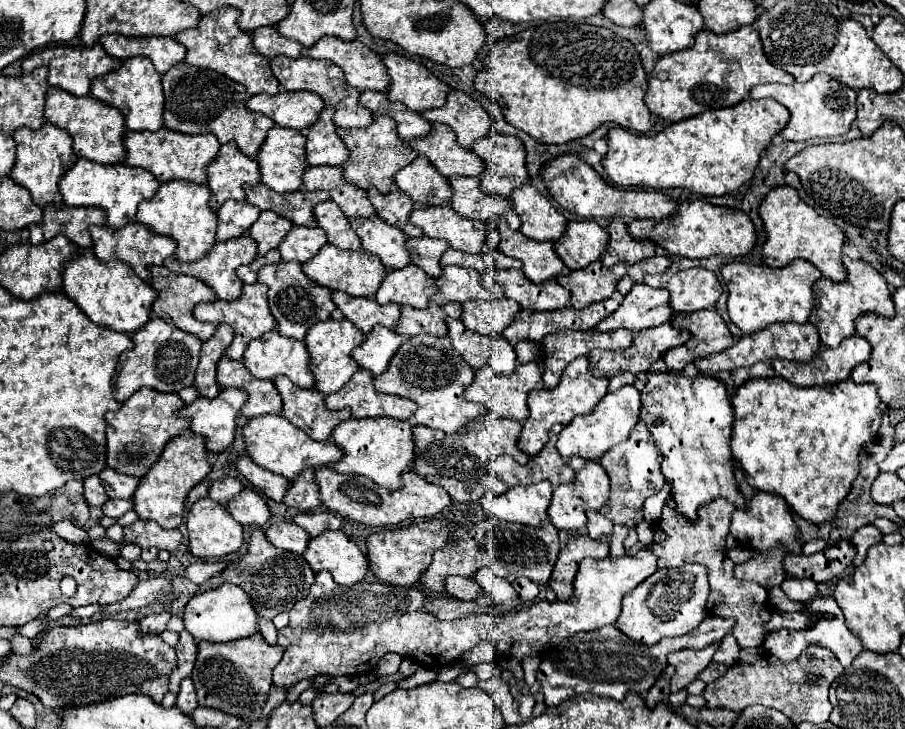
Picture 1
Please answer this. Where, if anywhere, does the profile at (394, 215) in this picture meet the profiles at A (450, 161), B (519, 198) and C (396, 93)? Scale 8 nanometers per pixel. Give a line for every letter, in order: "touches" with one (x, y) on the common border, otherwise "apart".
A: apart
B: apart
C: apart

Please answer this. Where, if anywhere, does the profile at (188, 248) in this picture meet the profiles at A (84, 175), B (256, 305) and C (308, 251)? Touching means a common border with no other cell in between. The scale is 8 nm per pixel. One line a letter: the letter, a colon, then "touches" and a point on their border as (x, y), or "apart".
A: touches (144, 199)
B: apart
C: apart

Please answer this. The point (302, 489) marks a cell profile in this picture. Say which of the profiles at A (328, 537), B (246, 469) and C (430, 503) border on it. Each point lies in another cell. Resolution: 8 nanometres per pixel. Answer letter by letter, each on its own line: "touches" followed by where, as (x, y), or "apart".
A: apart
B: touches (285, 492)
C: touches (318, 486)

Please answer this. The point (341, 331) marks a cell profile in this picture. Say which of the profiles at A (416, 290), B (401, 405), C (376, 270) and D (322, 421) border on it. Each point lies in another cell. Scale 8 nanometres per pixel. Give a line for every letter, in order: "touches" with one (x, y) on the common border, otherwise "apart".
A: apart
B: touches (343, 384)
C: apart
D: touches (319, 391)

